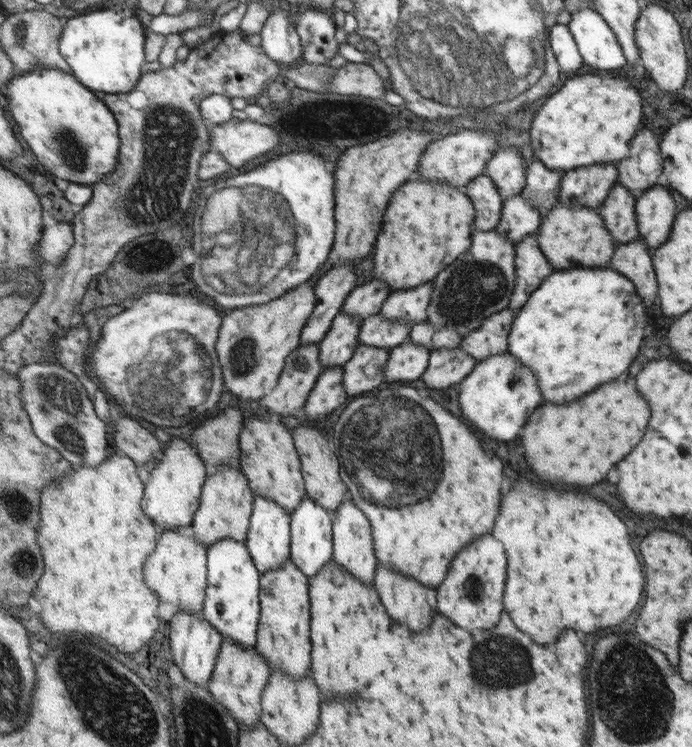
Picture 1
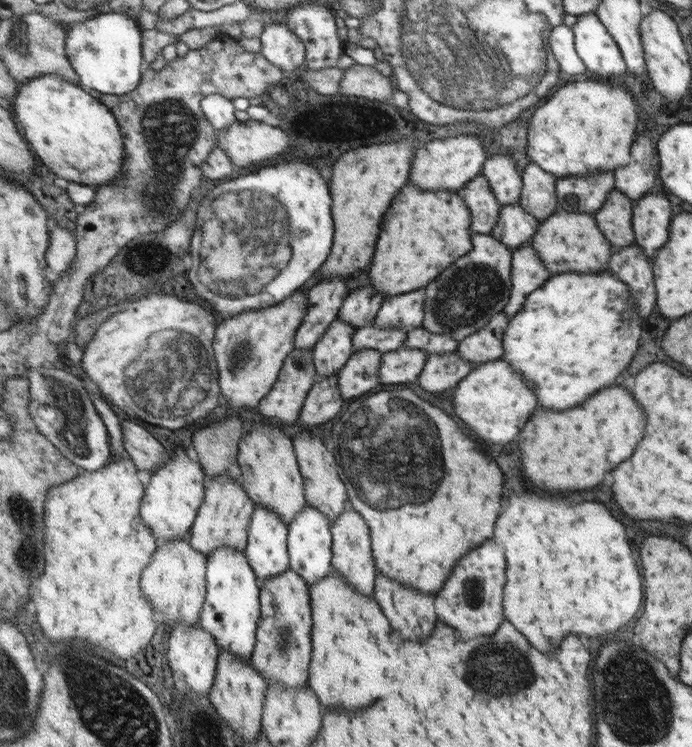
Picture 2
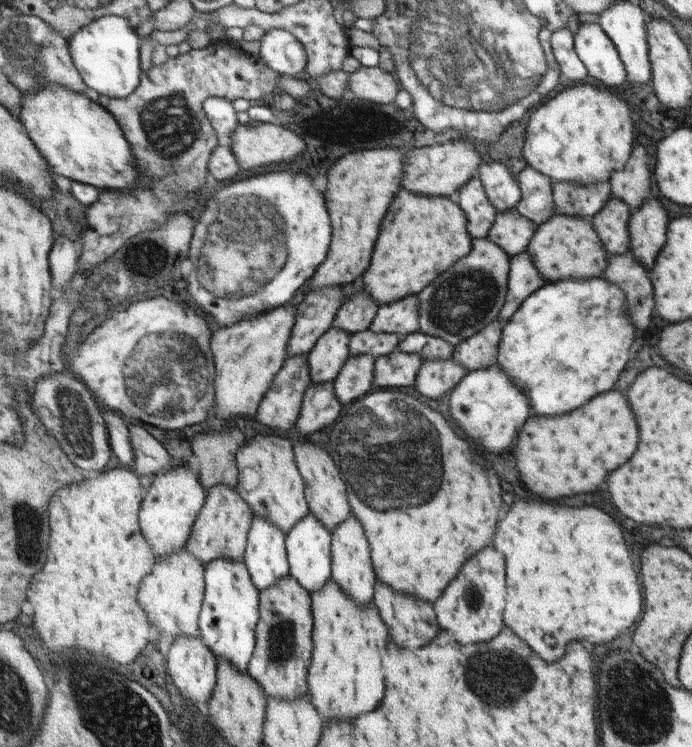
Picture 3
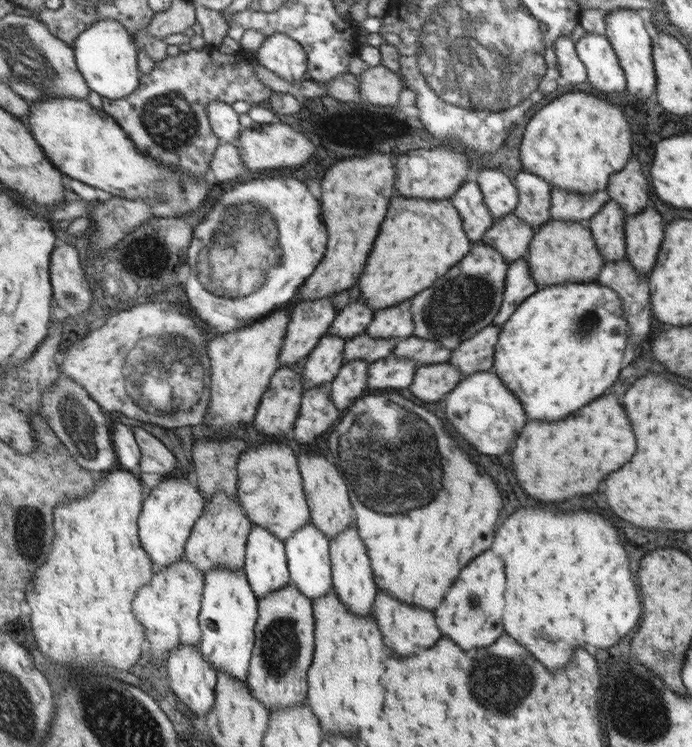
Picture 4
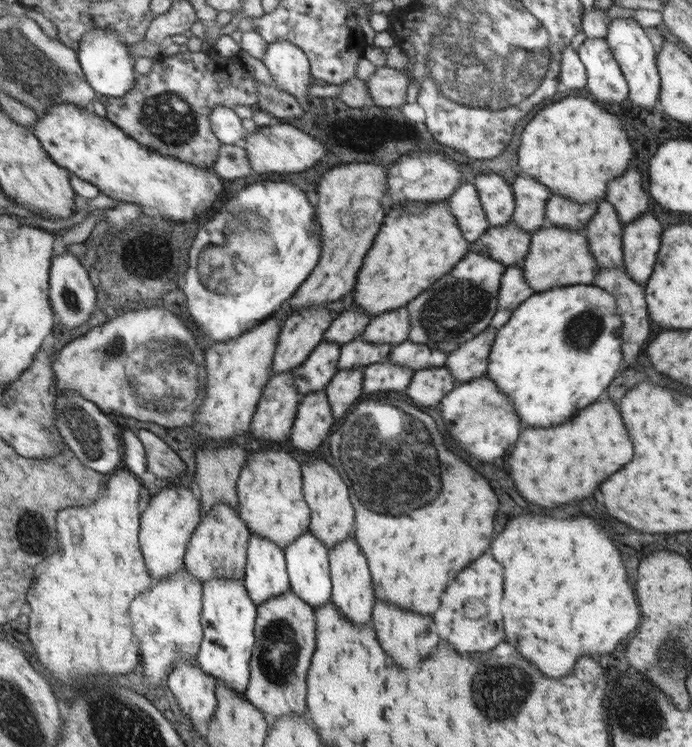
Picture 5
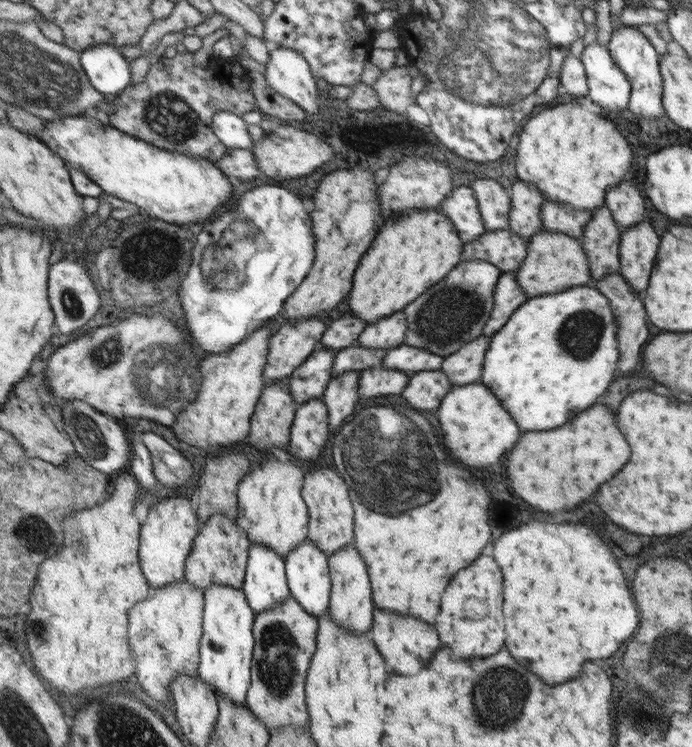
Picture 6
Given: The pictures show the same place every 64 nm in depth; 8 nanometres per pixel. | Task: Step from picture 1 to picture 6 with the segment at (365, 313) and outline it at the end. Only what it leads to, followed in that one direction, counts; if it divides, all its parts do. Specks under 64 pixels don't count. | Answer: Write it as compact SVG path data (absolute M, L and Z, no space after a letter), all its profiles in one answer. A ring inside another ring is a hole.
M349 312L333 316L332 324L329 327L321 342L321 347L341 351L356 342L357 338L365 330L366 322Z

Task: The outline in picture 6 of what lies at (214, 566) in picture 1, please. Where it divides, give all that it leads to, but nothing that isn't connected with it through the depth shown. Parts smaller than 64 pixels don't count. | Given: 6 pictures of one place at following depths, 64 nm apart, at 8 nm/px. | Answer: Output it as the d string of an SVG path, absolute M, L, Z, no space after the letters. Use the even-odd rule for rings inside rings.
M218 586L205 591L207 608L205 610L205 635L203 638L201 676L210 688L238 706L249 706L248 694L253 683L253 666L257 638L255 626L256 610L252 608L245 588Z

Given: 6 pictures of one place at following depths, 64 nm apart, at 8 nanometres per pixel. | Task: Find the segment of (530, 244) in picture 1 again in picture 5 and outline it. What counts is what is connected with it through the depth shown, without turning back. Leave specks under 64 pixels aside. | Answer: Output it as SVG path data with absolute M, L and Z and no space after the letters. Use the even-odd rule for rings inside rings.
M520 266L507 267L499 287L499 308L492 317L490 328L496 330L502 328L514 310L535 294L531 287L523 280L523 270Z

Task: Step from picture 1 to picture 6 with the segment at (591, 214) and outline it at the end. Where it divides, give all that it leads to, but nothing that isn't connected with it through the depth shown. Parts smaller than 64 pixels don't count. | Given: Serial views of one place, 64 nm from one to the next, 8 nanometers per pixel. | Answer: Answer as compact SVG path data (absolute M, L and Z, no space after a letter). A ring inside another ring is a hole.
M544 229L529 237L528 240L526 256L515 274L516 282L526 294L527 299L537 298L542 294L565 292L580 284L586 284L590 280L591 272L582 239Z

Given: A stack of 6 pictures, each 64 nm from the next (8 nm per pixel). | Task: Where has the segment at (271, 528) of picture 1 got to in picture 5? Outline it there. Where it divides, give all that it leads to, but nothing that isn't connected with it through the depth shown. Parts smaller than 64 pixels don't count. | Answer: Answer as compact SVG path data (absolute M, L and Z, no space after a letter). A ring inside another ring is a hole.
M253 534L249 547L246 586L259 607L293 590L287 551L282 546Z

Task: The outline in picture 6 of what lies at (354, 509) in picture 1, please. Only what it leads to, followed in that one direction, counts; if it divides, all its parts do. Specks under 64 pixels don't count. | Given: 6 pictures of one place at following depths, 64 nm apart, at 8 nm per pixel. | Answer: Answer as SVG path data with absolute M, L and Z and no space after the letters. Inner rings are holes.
M348 544L346 547L344 551L336 552L336 555L330 558L333 578L332 618L342 628L350 630L354 636L362 636L372 626L372 610L374 610L372 594L370 594L370 580L368 580L369 574L366 563L356 551L355 546Z

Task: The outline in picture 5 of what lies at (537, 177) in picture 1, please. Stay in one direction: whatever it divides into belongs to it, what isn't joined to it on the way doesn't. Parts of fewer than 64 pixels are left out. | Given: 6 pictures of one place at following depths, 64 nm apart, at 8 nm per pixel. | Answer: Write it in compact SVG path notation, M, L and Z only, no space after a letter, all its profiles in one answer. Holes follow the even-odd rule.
M519 175L515 178L512 188L514 190L515 209L514 220L520 230L531 234L551 224L546 220L546 203L551 197L551 192L530 176Z

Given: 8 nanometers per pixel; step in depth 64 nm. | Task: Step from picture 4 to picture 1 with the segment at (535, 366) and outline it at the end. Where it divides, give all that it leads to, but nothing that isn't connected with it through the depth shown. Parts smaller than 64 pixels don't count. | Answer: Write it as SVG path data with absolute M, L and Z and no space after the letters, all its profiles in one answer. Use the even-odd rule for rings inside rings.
M612 268L554 271L516 312L508 334L507 352L528 366L532 374L536 374L546 402L558 406L570 404L574 398L592 392L600 384L618 378L630 368L630 358L634 360L642 344L644 324L646 308L636 296L634 284Z

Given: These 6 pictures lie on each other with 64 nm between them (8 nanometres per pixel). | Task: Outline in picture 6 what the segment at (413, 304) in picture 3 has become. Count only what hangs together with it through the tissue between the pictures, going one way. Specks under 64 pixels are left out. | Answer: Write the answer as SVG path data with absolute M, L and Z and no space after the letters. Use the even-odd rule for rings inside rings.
M400 310L400 312L394 312L390 316L384 316L384 318L376 320L374 324L366 325L365 330L356 342L362 348L393 349L403 344L407 326L406 314L404 314L404 310Z

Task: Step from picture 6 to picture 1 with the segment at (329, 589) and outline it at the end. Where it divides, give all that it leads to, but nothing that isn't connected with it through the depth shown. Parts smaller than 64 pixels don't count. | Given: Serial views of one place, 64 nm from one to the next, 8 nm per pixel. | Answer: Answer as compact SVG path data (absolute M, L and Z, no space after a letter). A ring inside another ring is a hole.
M304 498L304 502L296 508L293 514L292 554L294 562L304 570L311 579L326 569L328 562L335 558L335 517L314 498Z

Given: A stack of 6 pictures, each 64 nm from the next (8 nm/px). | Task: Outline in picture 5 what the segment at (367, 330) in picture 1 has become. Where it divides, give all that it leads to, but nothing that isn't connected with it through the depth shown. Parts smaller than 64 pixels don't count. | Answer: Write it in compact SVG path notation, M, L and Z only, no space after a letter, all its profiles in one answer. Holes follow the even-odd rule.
M356 338L346 344L340 357L340 369L354 368L354 366L368 366L385 360L394 346L392 344L374 344Z

